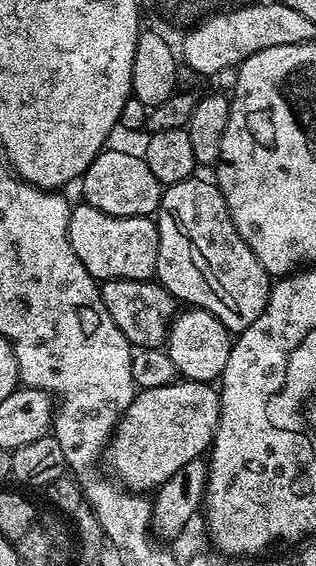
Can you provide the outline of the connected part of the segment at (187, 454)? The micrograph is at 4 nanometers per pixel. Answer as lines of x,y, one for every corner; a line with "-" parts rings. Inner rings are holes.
179,379
174,384
168,387
152,387
151,389
144,389
135,392
132,403
128,407
128,411
123,415
121,421
118,422
117,429
114,430
114,436
110,439
108,446
108,461
110,457
110,465
113,476
117,478
119,482
125,483
131,490
134,491
156,491
159,489
171,475
176,475
176,471
180,471
180,467
184,467
184,463
192,463
192,459
202,457
203,454
209,450
210,446
214,444
214,432
218,426
218,420
220,419
220,393
213,384
205,381
188,381
185,379

